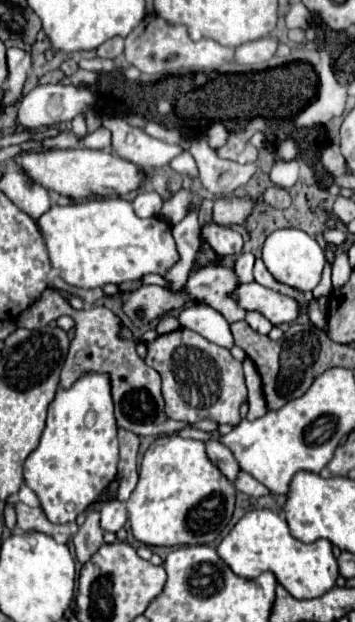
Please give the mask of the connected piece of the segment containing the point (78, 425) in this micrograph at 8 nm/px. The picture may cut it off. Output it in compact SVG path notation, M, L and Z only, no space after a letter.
M88 373L80 377L70 389L58 389L54 401L48 409L46 429L40 437L38 449L34 449L24 461L24 479L26 485L38 495L42 511L52 523L70 523L86 507L98 499L102 489L116 477L118 473L118 437L116 437L116 419L110 397L110 379L108 375Z

